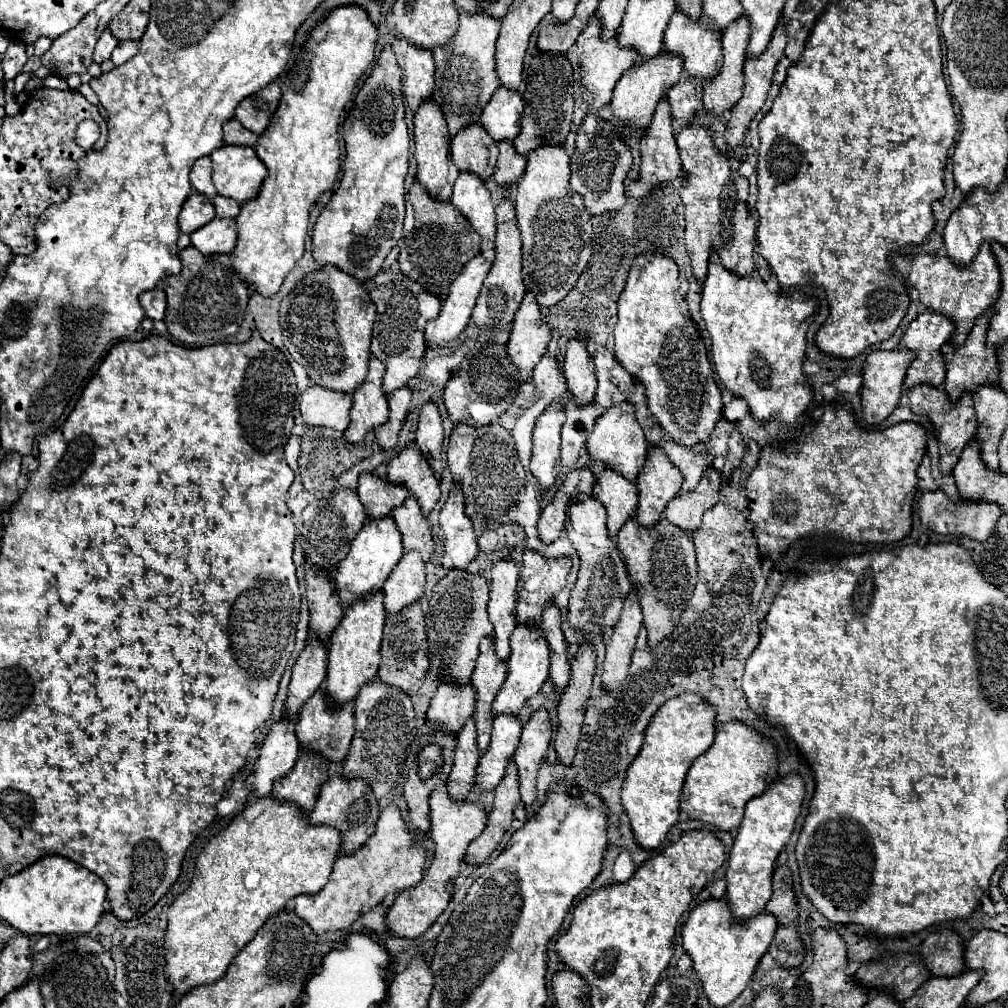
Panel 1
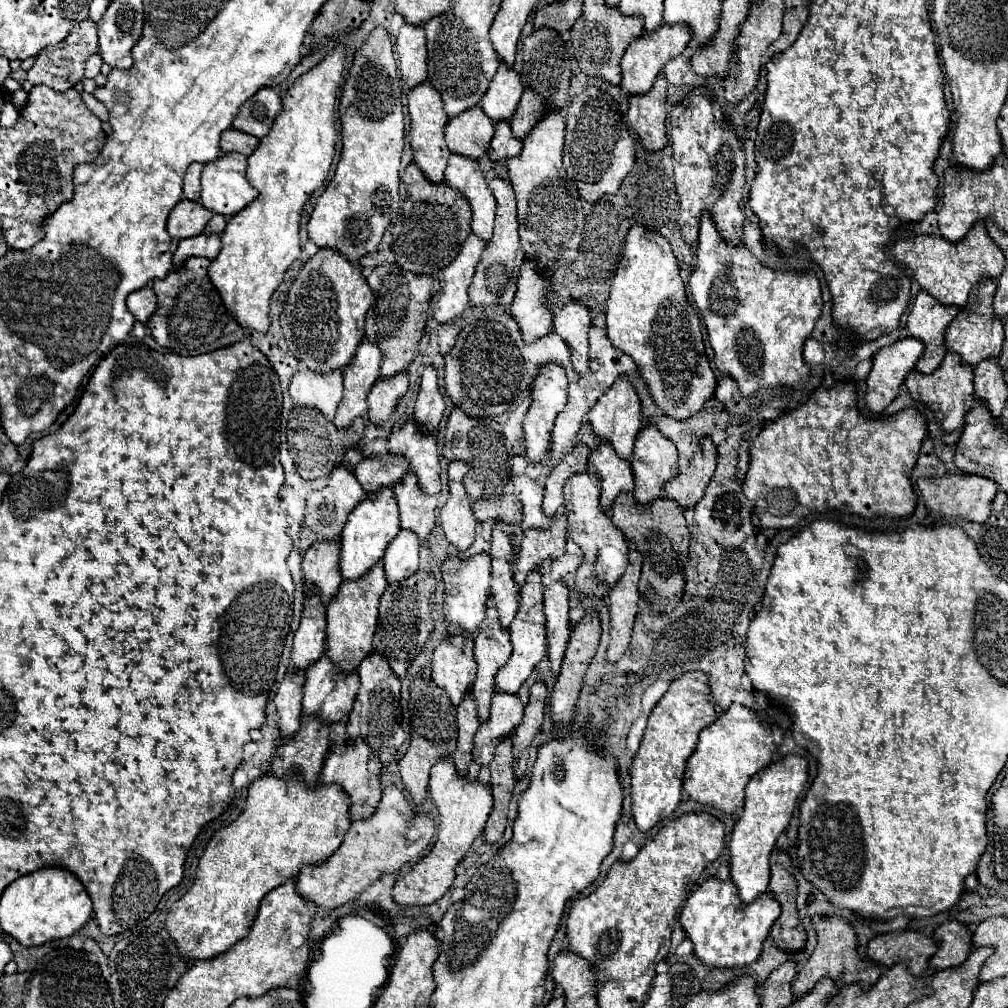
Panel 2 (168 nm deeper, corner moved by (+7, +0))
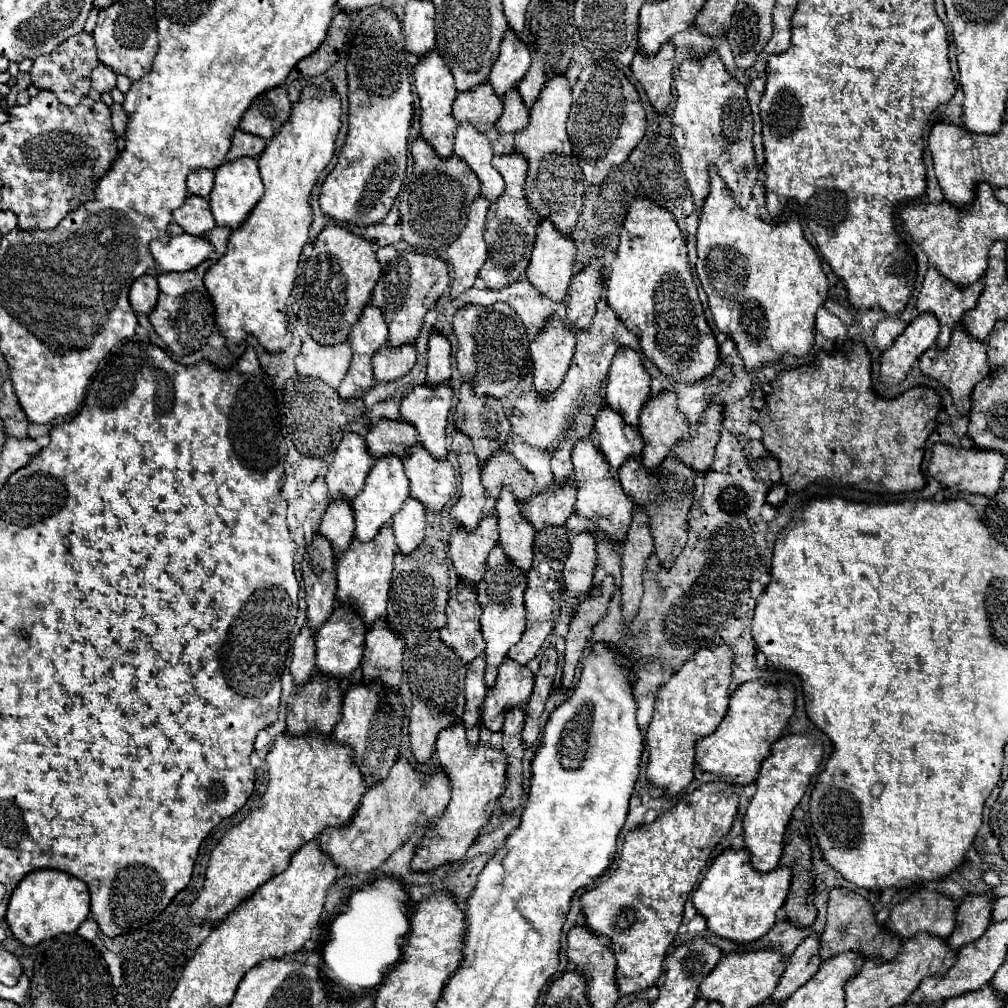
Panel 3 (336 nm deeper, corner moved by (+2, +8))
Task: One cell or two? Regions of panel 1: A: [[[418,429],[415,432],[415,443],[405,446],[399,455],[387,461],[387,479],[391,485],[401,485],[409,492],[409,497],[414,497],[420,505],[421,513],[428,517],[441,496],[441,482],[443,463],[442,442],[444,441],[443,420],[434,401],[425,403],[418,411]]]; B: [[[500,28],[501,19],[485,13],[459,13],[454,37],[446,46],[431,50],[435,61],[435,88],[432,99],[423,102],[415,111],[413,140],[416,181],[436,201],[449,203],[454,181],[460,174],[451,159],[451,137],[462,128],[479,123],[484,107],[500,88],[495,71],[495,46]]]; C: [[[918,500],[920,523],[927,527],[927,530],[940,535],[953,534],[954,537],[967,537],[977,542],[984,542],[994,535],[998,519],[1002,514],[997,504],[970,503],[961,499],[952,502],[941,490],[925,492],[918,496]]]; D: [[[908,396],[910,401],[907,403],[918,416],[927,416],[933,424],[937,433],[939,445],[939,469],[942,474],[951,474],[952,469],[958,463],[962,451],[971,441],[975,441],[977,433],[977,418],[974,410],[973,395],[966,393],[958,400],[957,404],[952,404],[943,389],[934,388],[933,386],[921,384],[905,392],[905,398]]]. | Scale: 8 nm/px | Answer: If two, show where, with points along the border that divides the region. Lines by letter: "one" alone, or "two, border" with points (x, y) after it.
A: two, border (415, 442), (432, 470), (433, 475), (438, 479)
B: two, border (430, 99), (442, 112), (447, 131), (451, 136)
C: one
D: one

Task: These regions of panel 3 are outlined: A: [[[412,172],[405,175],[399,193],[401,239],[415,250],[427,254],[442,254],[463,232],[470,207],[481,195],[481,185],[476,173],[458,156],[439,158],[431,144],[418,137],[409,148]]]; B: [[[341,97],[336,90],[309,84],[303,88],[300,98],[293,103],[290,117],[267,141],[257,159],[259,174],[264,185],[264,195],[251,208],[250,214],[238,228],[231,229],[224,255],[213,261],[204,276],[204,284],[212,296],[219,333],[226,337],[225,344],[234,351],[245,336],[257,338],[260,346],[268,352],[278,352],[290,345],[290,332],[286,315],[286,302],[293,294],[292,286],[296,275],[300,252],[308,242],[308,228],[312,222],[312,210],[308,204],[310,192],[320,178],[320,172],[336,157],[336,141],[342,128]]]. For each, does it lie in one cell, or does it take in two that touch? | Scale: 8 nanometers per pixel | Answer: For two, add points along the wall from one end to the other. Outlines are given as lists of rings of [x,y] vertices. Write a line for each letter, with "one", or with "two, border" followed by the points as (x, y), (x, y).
A: one
B: one

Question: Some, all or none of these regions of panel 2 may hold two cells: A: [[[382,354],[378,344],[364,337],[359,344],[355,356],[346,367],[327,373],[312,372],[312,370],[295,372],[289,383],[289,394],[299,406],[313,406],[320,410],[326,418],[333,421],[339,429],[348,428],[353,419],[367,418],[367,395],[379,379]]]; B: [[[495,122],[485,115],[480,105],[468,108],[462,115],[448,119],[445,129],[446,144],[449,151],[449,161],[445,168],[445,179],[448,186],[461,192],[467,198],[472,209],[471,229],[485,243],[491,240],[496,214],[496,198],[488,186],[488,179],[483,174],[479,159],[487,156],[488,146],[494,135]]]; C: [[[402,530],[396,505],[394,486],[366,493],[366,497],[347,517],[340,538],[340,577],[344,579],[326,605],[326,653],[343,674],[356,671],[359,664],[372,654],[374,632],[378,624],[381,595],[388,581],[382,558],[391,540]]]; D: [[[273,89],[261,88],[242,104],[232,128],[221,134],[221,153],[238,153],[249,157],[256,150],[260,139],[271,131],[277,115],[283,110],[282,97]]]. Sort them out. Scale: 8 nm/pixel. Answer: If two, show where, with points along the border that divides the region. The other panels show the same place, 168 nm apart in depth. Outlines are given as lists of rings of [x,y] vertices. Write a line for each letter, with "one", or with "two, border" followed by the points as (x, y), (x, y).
A: two, border (342, 369), (342, 396), (332, 420)
B: two, border (452, 153), (461, 153), (478, 159)
C: two, border (381, 560), (379, 559), (360, 578), (350, 579), (345, 582)
D: two, border (232, 128), (234, 127), (260, 138)

